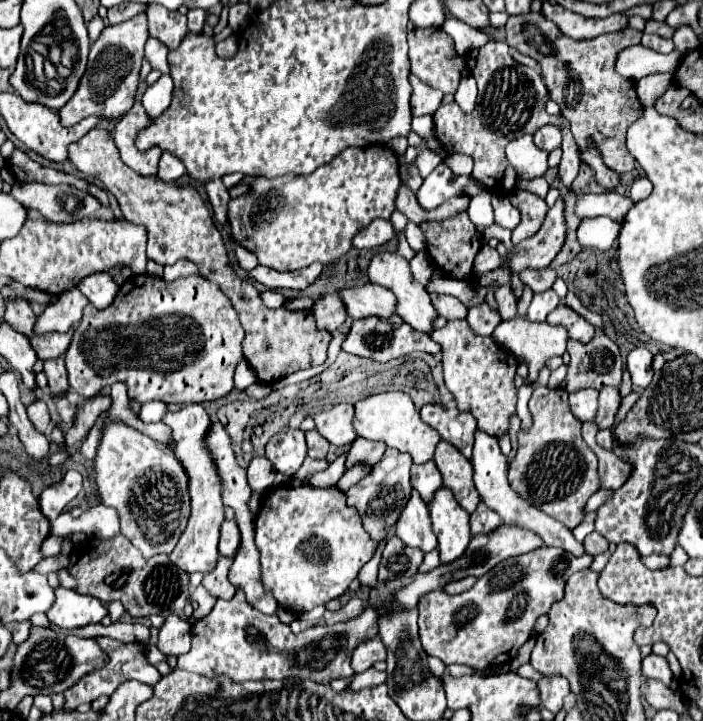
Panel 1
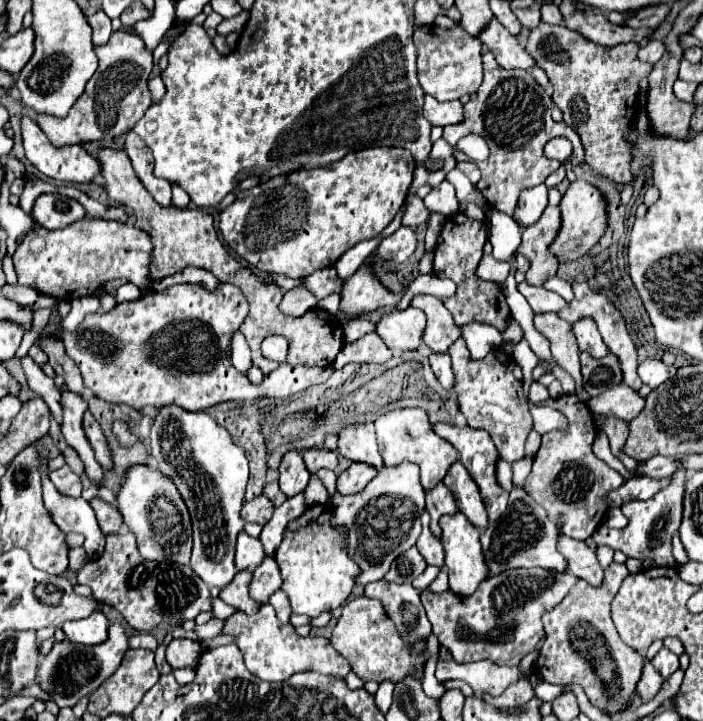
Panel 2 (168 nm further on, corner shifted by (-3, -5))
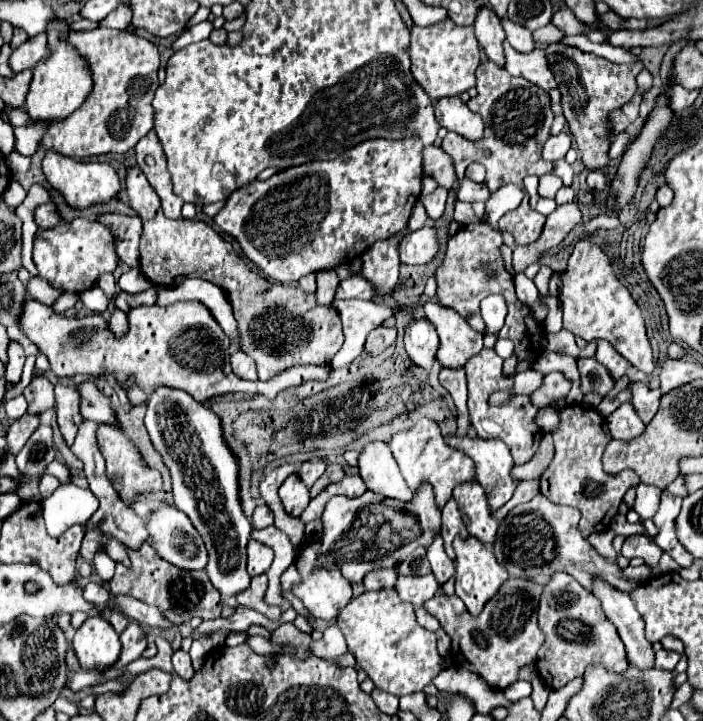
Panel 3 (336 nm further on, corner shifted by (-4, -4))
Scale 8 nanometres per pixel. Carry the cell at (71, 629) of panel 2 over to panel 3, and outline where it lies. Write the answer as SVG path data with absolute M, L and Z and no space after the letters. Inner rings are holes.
M89 617L73 637L75 655L85 671L105 673L121 653L121 641L105 617Z

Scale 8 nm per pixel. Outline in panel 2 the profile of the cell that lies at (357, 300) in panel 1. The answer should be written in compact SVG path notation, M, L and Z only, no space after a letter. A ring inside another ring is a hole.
M408 306L406 310L384 312L376 322L376 334L382 336L390 350L416 350L420 346L426 316L422 310Z

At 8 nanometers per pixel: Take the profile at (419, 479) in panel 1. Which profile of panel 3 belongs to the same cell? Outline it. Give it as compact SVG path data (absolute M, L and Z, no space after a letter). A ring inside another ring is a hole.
M449 499L449 503L443 507L443 527L441 527L441 537L445 541L445 551L447 555L455 561L455 551L453 551L453 539L455 537L469 537L463 521L461 521L461 513L457 509L457 503L453 499Z

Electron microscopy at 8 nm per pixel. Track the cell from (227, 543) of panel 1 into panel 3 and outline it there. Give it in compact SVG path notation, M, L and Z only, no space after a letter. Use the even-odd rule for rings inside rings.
M249 541L247 545L247 555L249 555L249 561L247 561L247 571L251 577L255 575L263 575L271 563L273 563L273 549L259 543L259 541Z

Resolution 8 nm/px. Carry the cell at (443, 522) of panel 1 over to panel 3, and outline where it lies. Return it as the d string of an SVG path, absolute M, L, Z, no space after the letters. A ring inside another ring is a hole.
M457 537L453 547L455 547L455 553L457 553L457 573L455 573L457 597L465 603L469 613L479 615L483 611L483 605L499 591L503 581L507 581L509 573L497 563L493 549L485 543L481 543L481 541L475 541L475 537L469 537L469 539Z

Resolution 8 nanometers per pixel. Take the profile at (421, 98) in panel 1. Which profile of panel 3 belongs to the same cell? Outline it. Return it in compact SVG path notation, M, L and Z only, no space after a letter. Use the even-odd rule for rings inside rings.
M461 97L441 99L435 107L435 117L441 127L447 131L455 131L469 141L479 141L483 137L483 119L473 113Z

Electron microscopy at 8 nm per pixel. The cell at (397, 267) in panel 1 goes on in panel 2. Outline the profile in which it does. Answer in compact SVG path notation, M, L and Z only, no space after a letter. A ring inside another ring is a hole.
M418 294L412 298L412 306L426 314L426 334L422 334L422 342L430 350L446 352L448 346L460 338L460 328L454 324L452 314L444 308L442 300L428 294Z

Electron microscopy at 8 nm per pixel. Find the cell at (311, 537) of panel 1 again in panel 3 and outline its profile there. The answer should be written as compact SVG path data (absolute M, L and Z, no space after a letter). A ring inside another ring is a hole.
M311 541L311 545L307 543L297 559L295 559L295 567L299 569L301 575L301 585L293 587L293 593L303 601L303 605L307 607L307 611L315 617L315 619L323 619L323 621L331 621L339 615L339 611L351 601L351 583L339 573L339 569L327 571L317 567L317 549L319 549L319 541Z

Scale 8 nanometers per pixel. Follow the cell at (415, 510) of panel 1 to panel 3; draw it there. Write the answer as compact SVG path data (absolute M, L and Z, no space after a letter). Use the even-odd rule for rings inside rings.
M437 537L433 541L431 547L427 547L427 559L431 563L431 569L433 569L433 575L437 579L439 585L447 583L453 575L455 575L455 565L453 561L447 557L445 549L443 549L443 539Z

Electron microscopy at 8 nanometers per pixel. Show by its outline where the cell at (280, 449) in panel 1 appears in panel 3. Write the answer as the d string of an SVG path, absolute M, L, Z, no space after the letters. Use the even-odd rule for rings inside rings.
M289 475L285 479L285 483L279 489L279 497L281 497L285 511L293 517L299 517L303 513L303 509L309 505L309 499L311 499L307 487L299 481L297 475Z

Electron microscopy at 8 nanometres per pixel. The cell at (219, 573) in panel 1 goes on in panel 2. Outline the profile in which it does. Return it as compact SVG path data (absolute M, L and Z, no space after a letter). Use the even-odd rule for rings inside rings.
M242 570L234 576L234 580L230 582L230 586L224 586L220 590L220 598L234 606L236 610L242 610L246 614L254 614L258 610L258 602L254 602L250 596L248 596L248 582L250 582L252 574L248 570Z

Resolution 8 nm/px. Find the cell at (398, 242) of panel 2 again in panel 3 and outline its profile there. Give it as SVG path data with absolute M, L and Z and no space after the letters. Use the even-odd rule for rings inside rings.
M429 223L423 229L405 235L399 251L405 265L425 265L433 261L433 257L439 253L439 239L435 227Z

